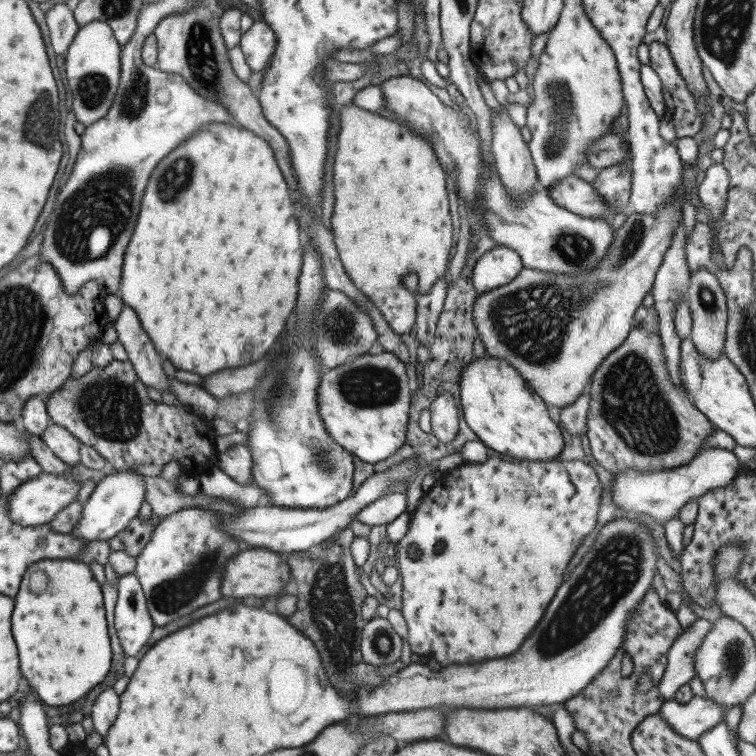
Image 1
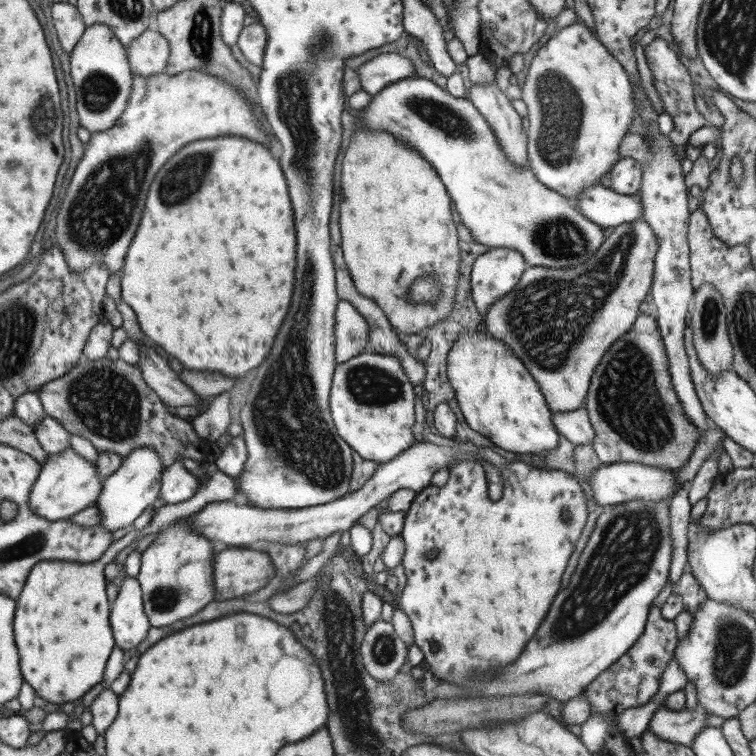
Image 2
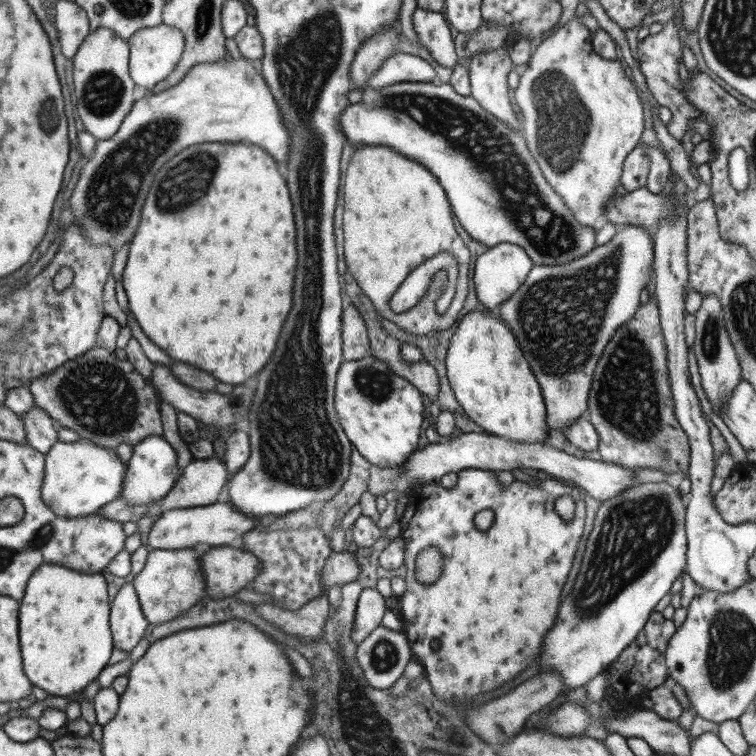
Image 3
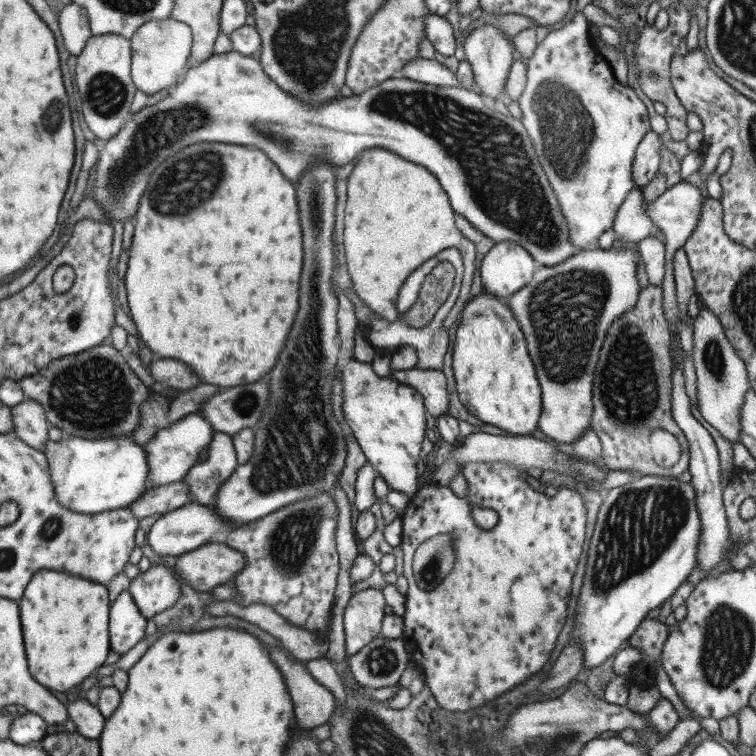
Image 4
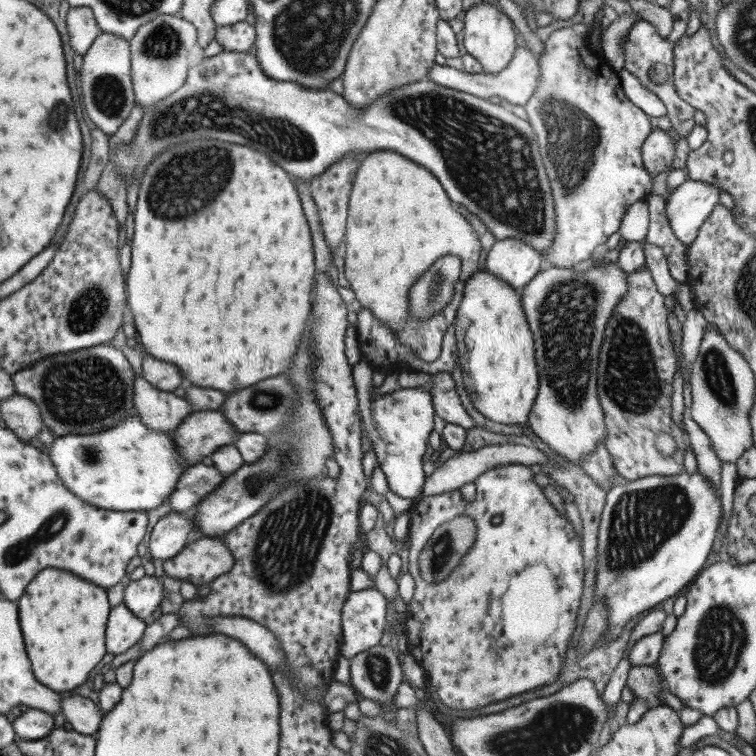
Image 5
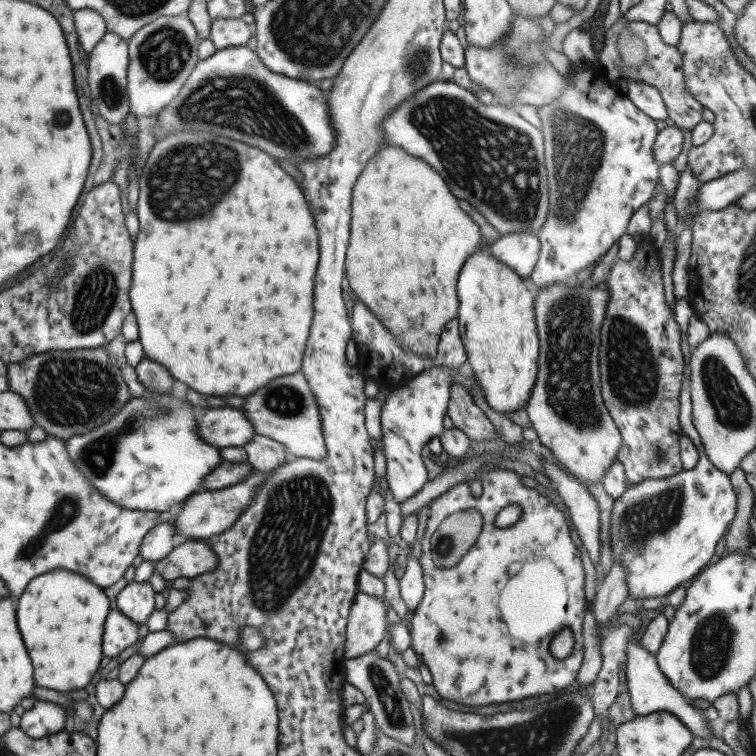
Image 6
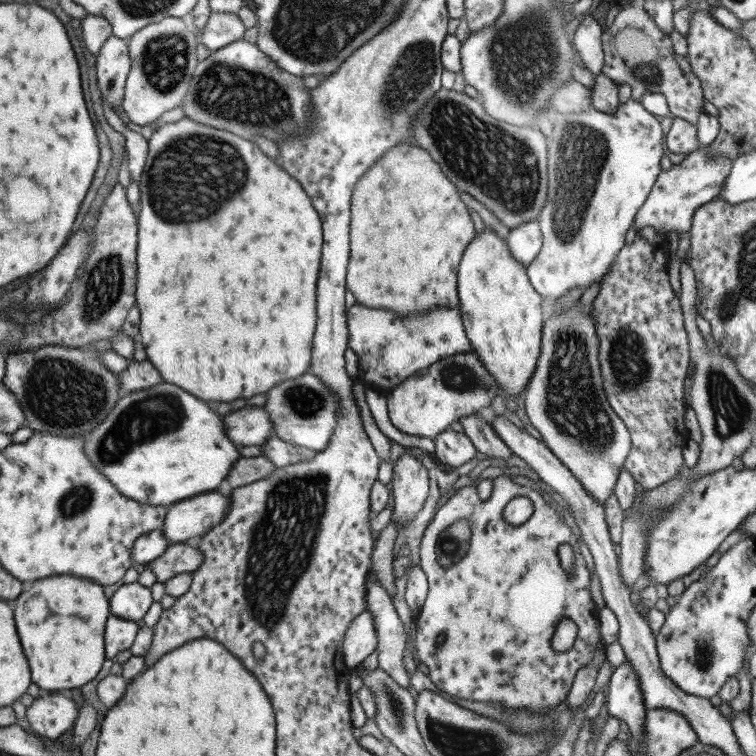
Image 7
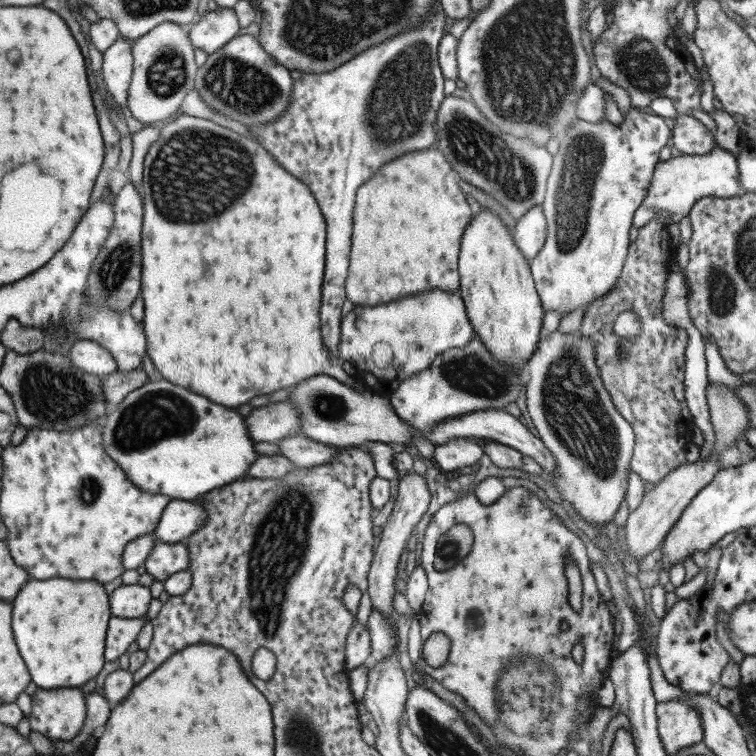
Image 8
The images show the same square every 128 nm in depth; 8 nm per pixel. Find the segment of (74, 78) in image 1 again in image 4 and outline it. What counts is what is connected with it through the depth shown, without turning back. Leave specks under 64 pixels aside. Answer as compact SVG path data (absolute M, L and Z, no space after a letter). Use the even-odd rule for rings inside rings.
M113 34L92 35L73 62L84 128L98 144L116 135L130 119L130 106L136 92L130 80L130 52L129 39Z

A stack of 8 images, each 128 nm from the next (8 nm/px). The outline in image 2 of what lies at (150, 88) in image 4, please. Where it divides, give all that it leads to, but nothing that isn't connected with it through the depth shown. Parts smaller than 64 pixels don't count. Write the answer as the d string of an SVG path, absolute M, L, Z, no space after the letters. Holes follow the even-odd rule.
M154 27L143 31L125 48L132 74L141 76L143 80L163 72L169 60L169 45Z

